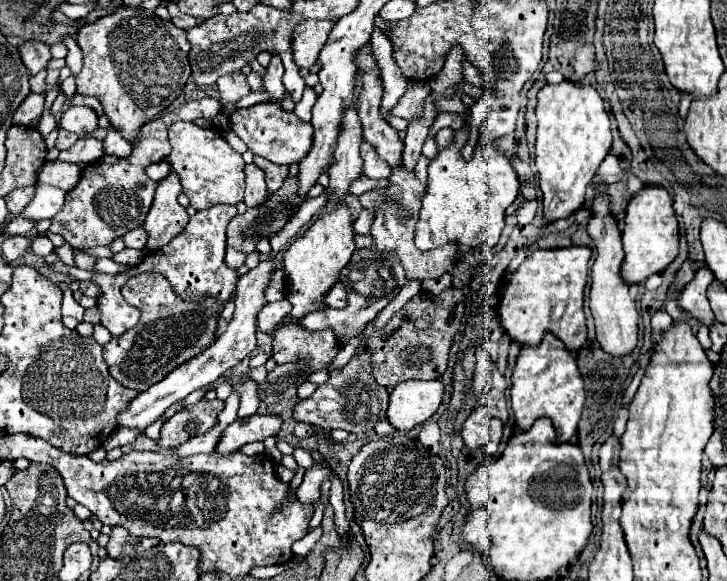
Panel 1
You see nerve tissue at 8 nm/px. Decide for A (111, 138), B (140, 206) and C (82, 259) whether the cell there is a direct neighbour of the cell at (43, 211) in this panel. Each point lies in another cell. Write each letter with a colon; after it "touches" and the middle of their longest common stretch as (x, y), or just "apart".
A: apart
B: touches (62, 206)
C: apart

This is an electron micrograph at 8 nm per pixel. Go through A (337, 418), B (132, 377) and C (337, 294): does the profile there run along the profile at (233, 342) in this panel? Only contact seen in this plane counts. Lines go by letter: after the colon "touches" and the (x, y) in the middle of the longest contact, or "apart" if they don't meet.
A: apart
B: touches (177, 366)
C: apart

